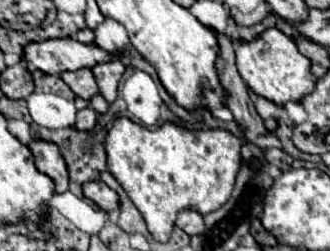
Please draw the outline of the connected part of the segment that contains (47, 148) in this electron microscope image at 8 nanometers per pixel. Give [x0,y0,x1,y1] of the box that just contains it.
[28,138,68,192]

